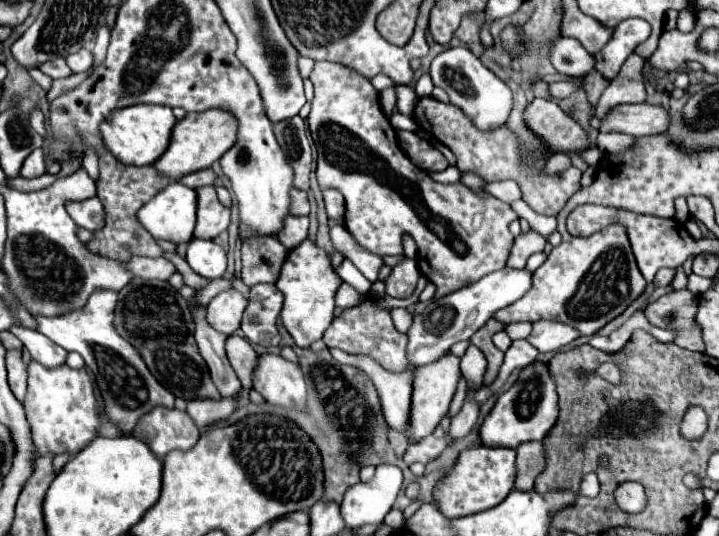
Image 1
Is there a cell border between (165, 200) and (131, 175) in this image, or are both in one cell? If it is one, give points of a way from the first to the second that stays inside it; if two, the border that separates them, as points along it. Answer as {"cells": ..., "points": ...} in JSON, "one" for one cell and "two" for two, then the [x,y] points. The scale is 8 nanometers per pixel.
{"cells":"two","points":[[156,240],[147,232],[145,227],[142,227],[138,219],[138,213],[149,200],[152,200],[161,190],[169,186],[172,181]]}

